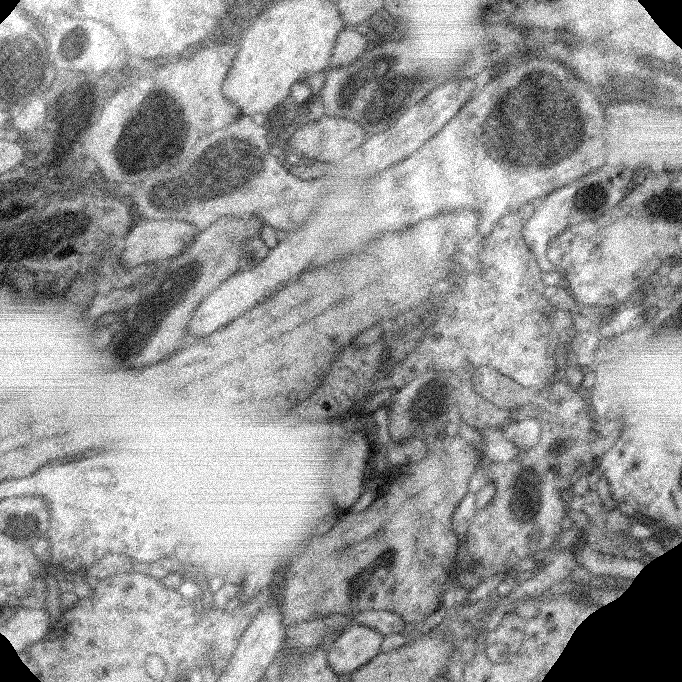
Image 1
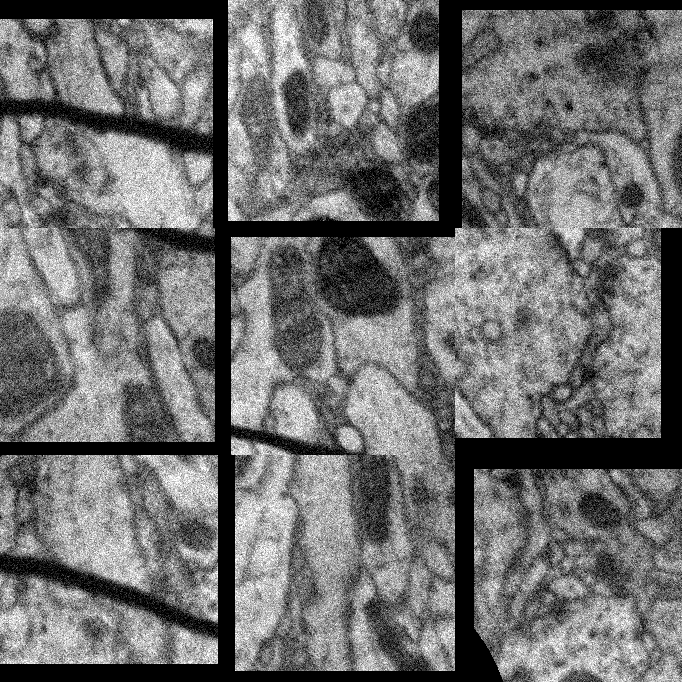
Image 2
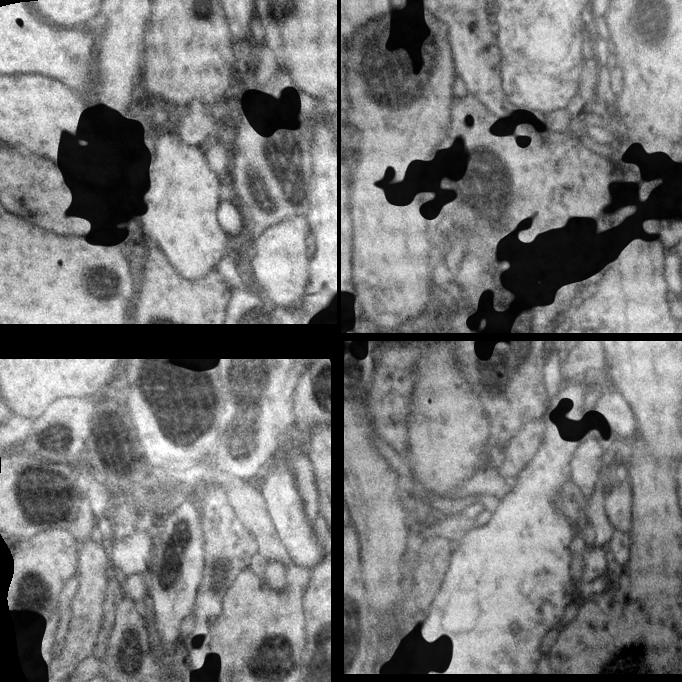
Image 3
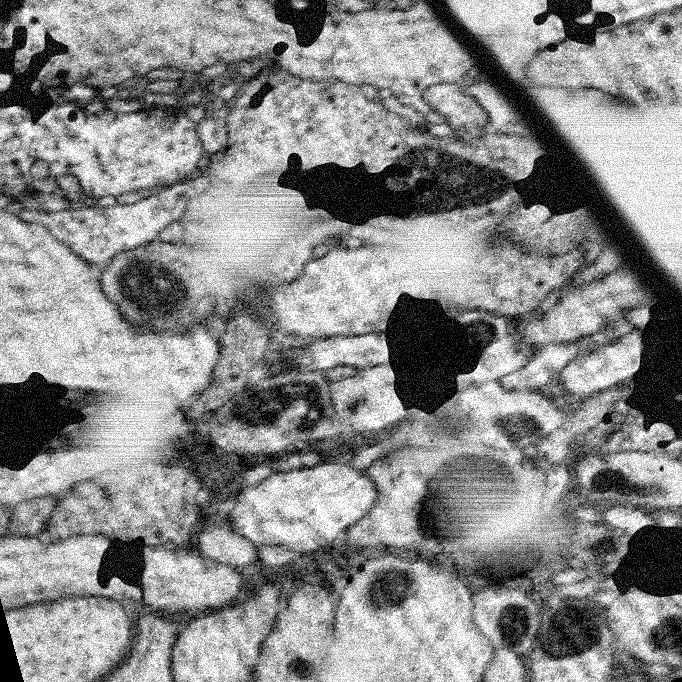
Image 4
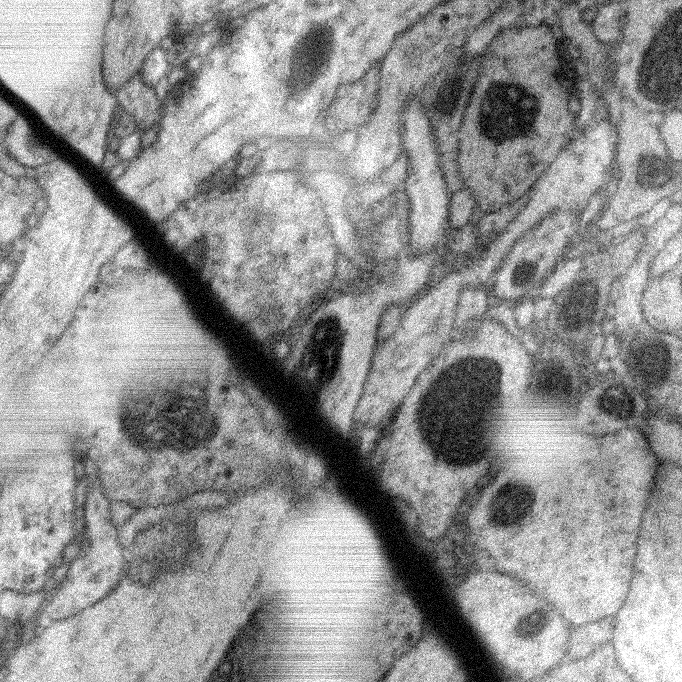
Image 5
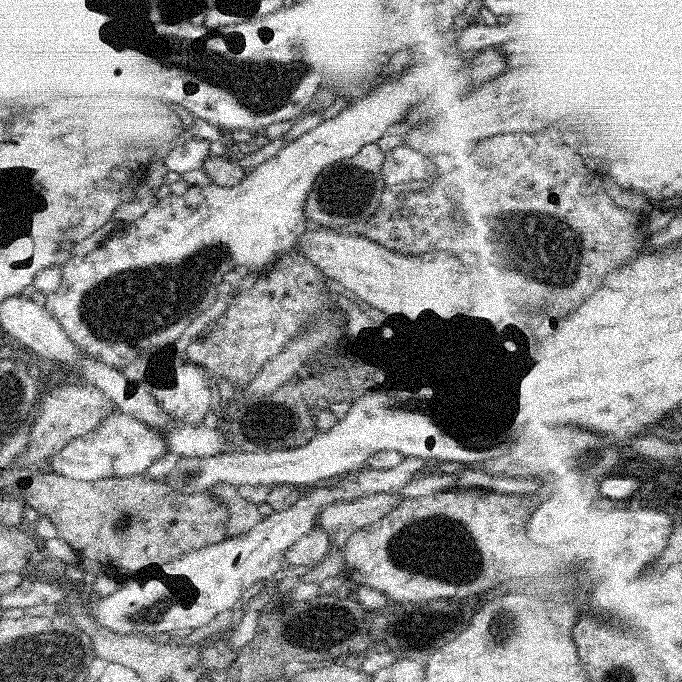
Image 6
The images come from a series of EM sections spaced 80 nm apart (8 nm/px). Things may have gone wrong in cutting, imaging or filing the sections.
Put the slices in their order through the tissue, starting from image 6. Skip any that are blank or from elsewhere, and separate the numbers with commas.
6, 5, 4, 3, 2, 1

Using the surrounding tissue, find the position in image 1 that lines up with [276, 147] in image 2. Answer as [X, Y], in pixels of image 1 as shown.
[62, 213]

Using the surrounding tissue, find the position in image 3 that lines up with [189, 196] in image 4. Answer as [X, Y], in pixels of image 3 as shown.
[494, 98]

